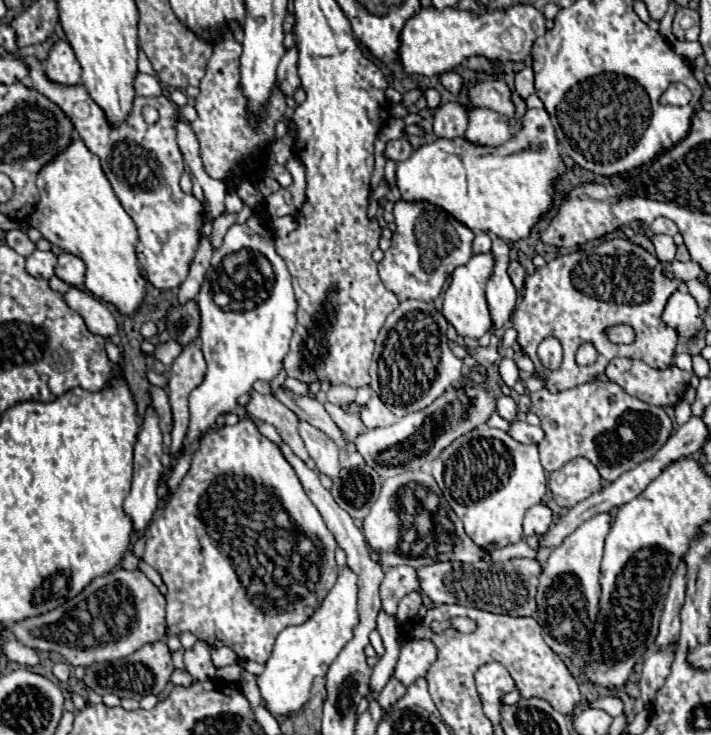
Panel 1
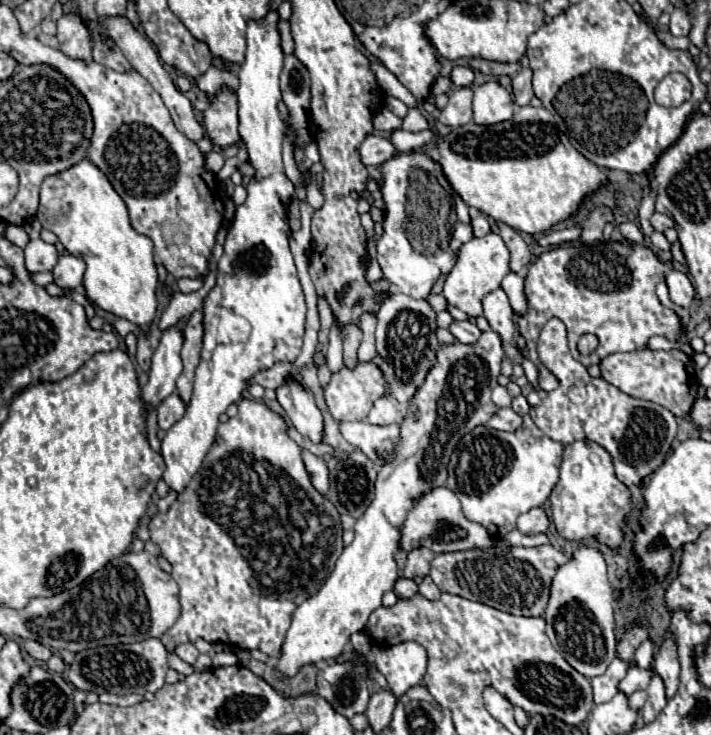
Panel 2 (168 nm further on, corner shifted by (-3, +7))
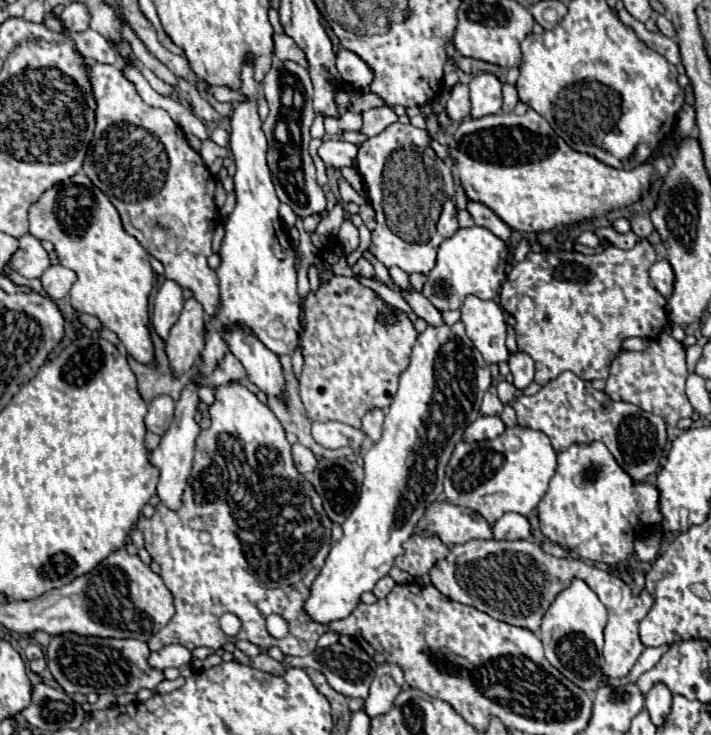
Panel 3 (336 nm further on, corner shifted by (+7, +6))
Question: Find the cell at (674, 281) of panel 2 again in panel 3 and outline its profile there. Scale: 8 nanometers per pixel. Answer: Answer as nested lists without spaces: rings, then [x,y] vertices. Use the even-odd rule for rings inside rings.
[[[660,259],[660,261],[656,261],[650,267],[650,279],[652,279],[654,287],[660,291],[660,295],[664,299],[668,299],[672,295],[672,289],[674,289],[674,271],[672,271],[672,267],[670,267],[670,263],[666,259]]]

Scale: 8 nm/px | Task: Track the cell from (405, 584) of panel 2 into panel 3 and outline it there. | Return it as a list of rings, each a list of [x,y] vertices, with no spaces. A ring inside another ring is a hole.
[[[384,575],[376,585],[374,585],[374,589],[372,589],[372,593],[380,599],[380,597],[386,597],[390,591],[392,591],[392,587],[394,587],[396,583],[394,583],[394,579],[390,577],[390,575]]]

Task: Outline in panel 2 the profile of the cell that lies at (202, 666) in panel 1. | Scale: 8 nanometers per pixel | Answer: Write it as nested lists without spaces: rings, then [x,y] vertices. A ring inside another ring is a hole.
[[[180,644],[180,646],[176,646],[176,654],[184,660],[184,662],[188,662],[188,664],[194,664],[196,662],[196,658],[198,658],[198,650],[196,650],[196,646],[194,644]]]

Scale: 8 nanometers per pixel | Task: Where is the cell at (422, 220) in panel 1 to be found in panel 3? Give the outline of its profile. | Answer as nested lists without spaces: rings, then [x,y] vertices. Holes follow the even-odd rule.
[[[392,123],[376,137],[366,139],[358,147],[358,173],[366,183],[368,201],[376,211],[376,229],[372,231],[372,245],[370,251],[386,265],[386,267],[400,267],[402,271],[410,273],[430,273],[436,263],[436,251],[440,243],[452,237],[458,231],[456,219],[456,201],[454,201],[454,175],[448,165],[436,155],[430,147],[430,133],[426,129],[416,129],[412,125]]]

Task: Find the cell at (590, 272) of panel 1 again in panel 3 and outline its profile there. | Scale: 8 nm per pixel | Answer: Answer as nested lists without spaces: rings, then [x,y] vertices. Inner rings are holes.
[[[640,239],[632,249],[618,249],[606,245],[602,253],[582,255],[570,253],[534,253],[530,251],[524,261],[510,269],[510,277],[502,283],[500,303],[504,311],[516,317],[518,349],[528,353],[536,365],[534,381],[546,385],[562,371],[572,371],[580,379],[606,379],[612,359],[622,349],[622,341],[628,337],[656,339],[668,323],[666,299],[654,289],[648,277],[648,269],[656,261],[654,247],[648,239]]]

